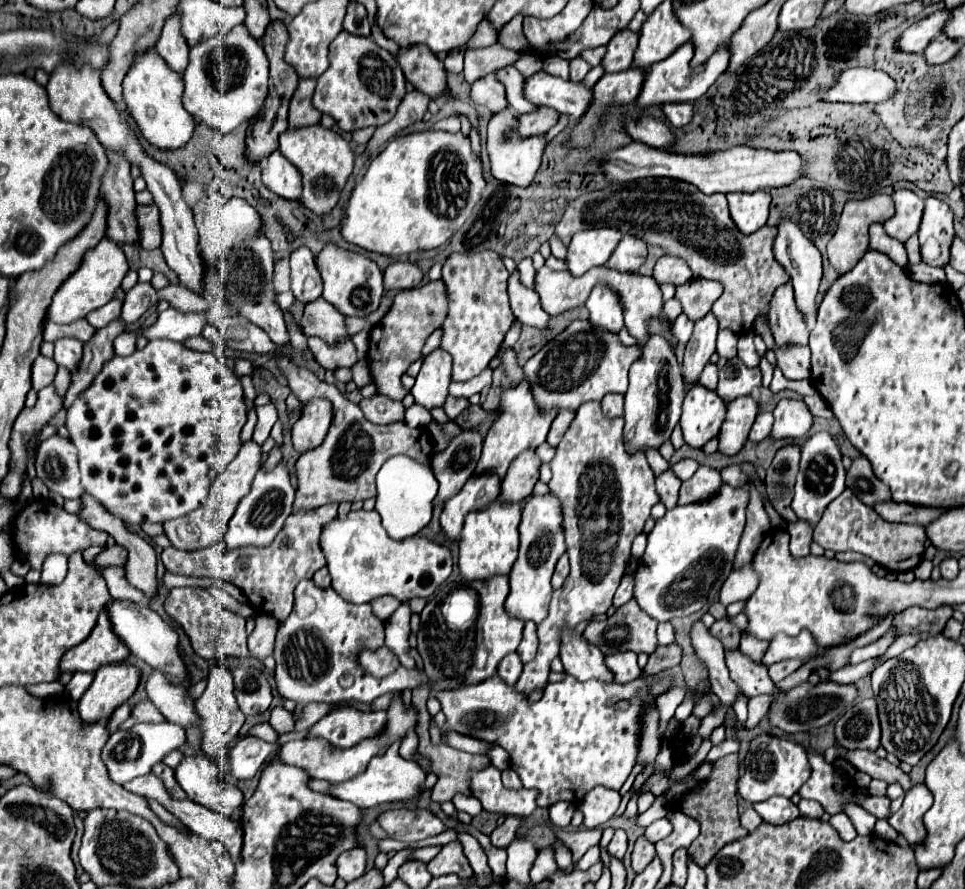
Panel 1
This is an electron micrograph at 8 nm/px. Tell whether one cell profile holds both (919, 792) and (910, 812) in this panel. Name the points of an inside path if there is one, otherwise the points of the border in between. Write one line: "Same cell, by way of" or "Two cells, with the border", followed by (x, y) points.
Same cell, by way of (913, 816)

